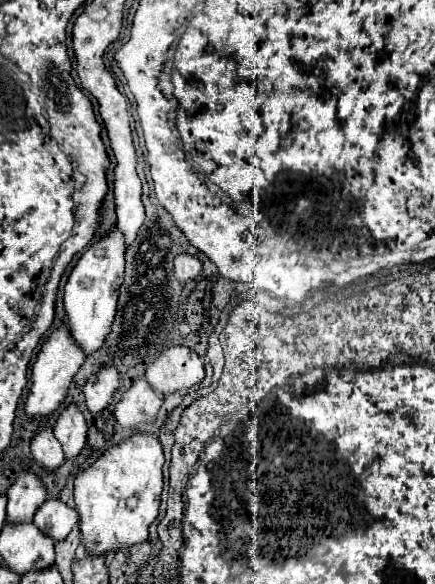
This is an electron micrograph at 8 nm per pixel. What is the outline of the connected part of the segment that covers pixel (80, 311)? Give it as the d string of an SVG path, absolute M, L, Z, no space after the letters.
M115 228L97 244L91 244L83 256L79 258L77 266L73 268L67 284L65 284L65 312L69 322L69 332L73 342L83 350L85 356L103 348L105 338L111 332L115 314L117 314L117 294L123 282L125 270L125 242L121 232Z

